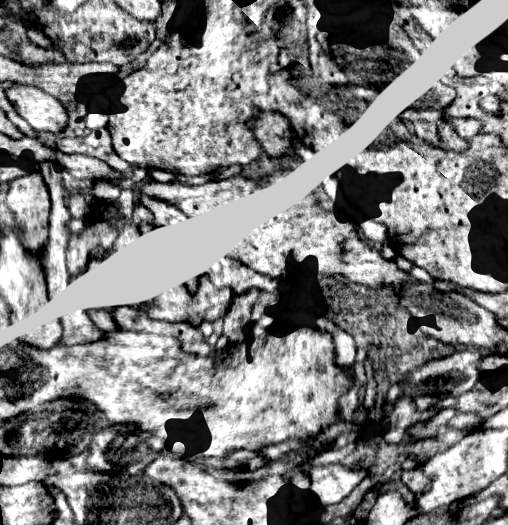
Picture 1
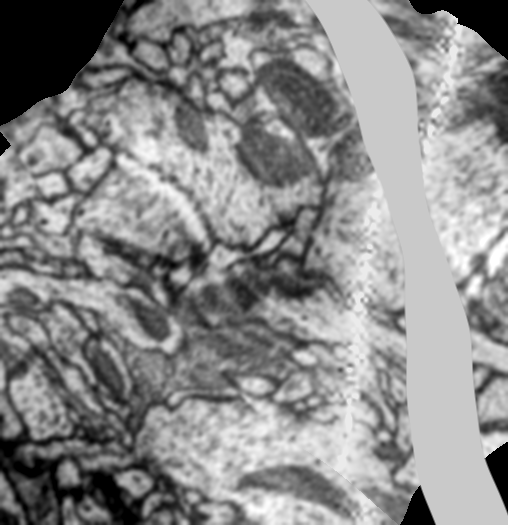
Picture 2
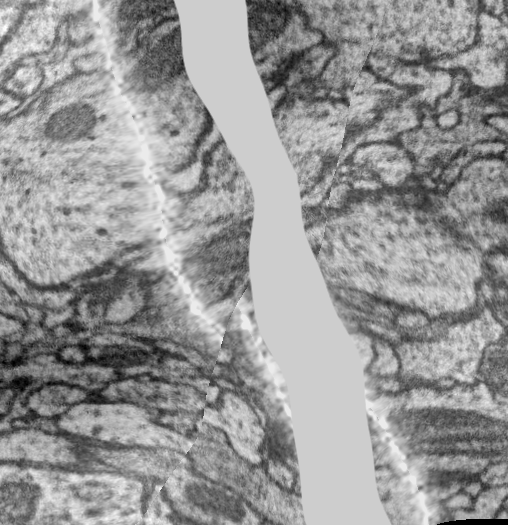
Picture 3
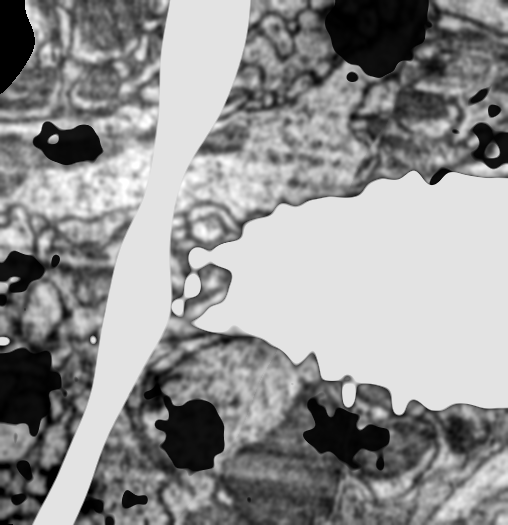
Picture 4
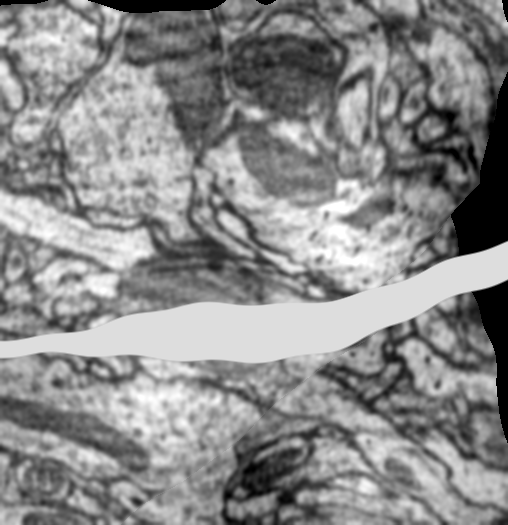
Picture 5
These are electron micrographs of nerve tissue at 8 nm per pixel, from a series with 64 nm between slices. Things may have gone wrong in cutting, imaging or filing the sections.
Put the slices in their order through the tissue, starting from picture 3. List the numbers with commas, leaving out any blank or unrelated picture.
3, 1, 2, 5, 4

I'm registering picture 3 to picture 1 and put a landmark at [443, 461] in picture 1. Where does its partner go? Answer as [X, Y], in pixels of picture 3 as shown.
[163, 414]

